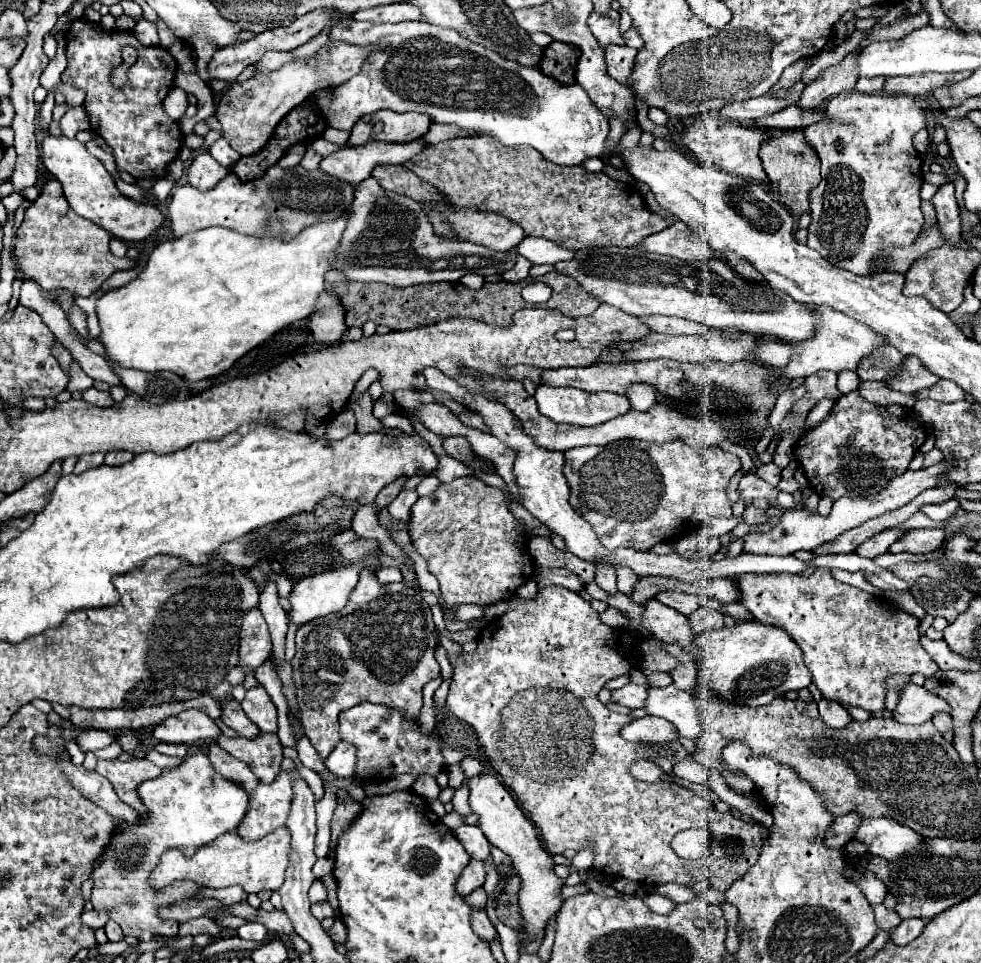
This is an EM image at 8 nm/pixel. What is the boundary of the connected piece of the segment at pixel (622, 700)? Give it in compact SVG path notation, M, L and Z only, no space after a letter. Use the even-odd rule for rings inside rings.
M627 684L619 690L613 690L613 702L627 706L627 708L643 708L647 702L647 686Z

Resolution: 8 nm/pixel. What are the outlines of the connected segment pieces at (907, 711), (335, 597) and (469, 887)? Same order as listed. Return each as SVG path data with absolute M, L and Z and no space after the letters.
M907 684L901 690L901 700L893 710L893 718L901 724L925 724L939 712L951 712L951 706L921 686Z
M349 564L349 566L339 566L339 568L333 568L333 570L327 570L327 572L299 580L293 586L293 592L289 596L289 602L291 602L289 620L299 626L303 622L309 622L311 618L325 616L325 614L331 614L331 612L339 612L347 604L347 598L349 598L351 590L355 588L361 570L363 570L363 564Z
M471 860L471 862L467 864L467 868L463 870L463 874L459 876L459 882L457 882L455 888L459 890L459 894L467 896L467 894L471 894L475 888L481 888L483 882L485 882L485 878L487 878L487 866L485 866L485 862Z

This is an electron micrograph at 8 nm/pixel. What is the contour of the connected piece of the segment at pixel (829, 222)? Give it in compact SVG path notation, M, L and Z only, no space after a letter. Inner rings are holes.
M851 90L851 92L843 92L835 98L829 100L829 104L825 106L825 120L823 122L817 122L813 126L807 126L803 130L805 134L805 142L817 152L819 160L821 160L821 184L811 192L809 196L809 208L811 208L811 224L809 224L809 238L807 238L807 246L817 250L823 258L827 258L827 262L831 262L833 266L839 266L839 268L845 268L849 272L855 272L855 274L873 274L873 272L883 272L883 266L875 264L873 260L885 250L885 248L893 248L893 246L909 246L921 226L923 226L923 214L921 214L921 198L919 198L919 190L921 190L921 156L919 152L913 148L913 136L927 126L927 106L939 106L935 102L933 96L927 96L927 98L911 98L911 96L891 96L891 94L859 94L857 90Z

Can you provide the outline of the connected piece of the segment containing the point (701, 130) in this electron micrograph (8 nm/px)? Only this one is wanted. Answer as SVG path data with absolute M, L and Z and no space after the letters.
M725 118L698 119L695 124L685 132L683 144L705 164L717 166L719 170L743 176L743 178L755 178L765 182L767 176L763 174L761 162L759 162L759 146L763 140L763 132L757 126L743 124L737 120L725 120Z

